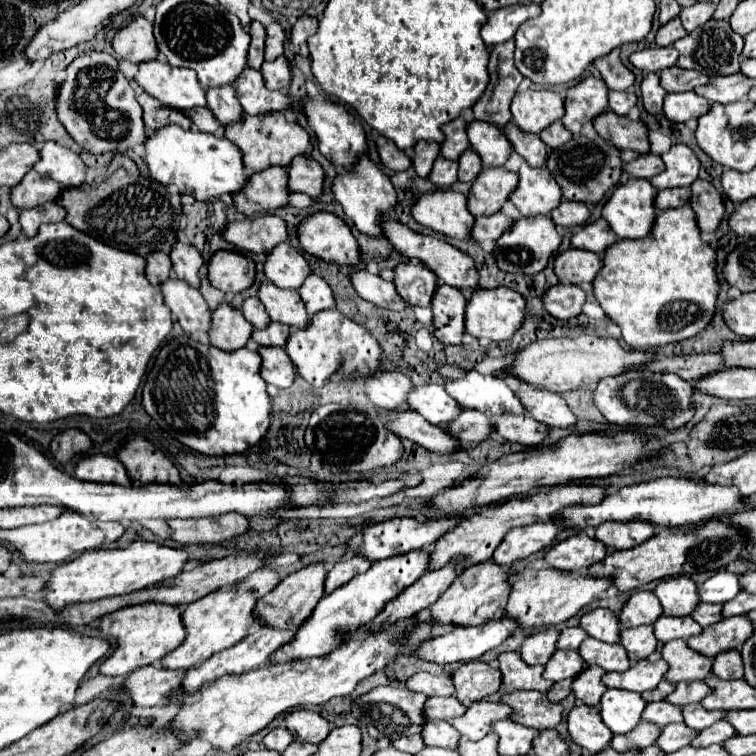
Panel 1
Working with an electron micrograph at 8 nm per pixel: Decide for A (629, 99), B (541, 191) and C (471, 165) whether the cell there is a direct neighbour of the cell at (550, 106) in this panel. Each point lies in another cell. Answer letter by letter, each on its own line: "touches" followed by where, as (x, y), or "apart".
A: apart
B: apart
C: apart

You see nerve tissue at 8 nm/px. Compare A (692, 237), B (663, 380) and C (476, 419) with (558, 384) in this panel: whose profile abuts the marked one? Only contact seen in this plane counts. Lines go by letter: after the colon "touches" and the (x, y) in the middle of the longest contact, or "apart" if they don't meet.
A: touches (638, 348)
B: touches (610, 375)
C: apart

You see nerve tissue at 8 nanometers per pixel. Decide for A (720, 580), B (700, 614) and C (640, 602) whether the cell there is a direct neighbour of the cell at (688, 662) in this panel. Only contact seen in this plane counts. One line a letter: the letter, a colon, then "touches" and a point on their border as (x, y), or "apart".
A: apart
B: apart
C: apart

